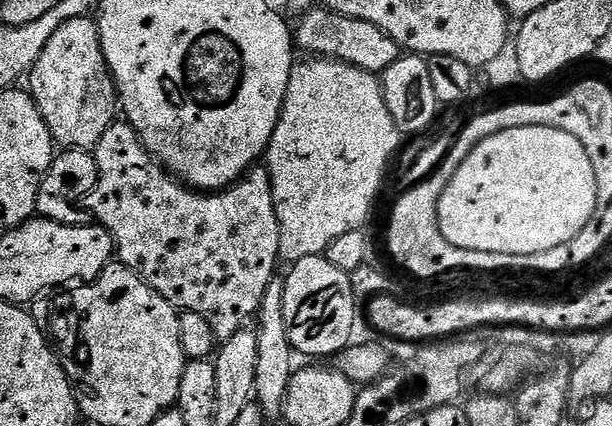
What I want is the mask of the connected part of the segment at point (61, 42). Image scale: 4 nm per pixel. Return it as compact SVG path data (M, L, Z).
M91 16L70 19L70 23L62 23L54 35L50 35L50 43L42 47L42 55L32 64L30 92L38 111L42 111L42 119L46 119L46 127L50 131L53 142L57 146L69 149L95 150L98 139L106 135L106 127L118 117L118 98L116 84L112 81L112 73L102 51L100 42L100 26Z

